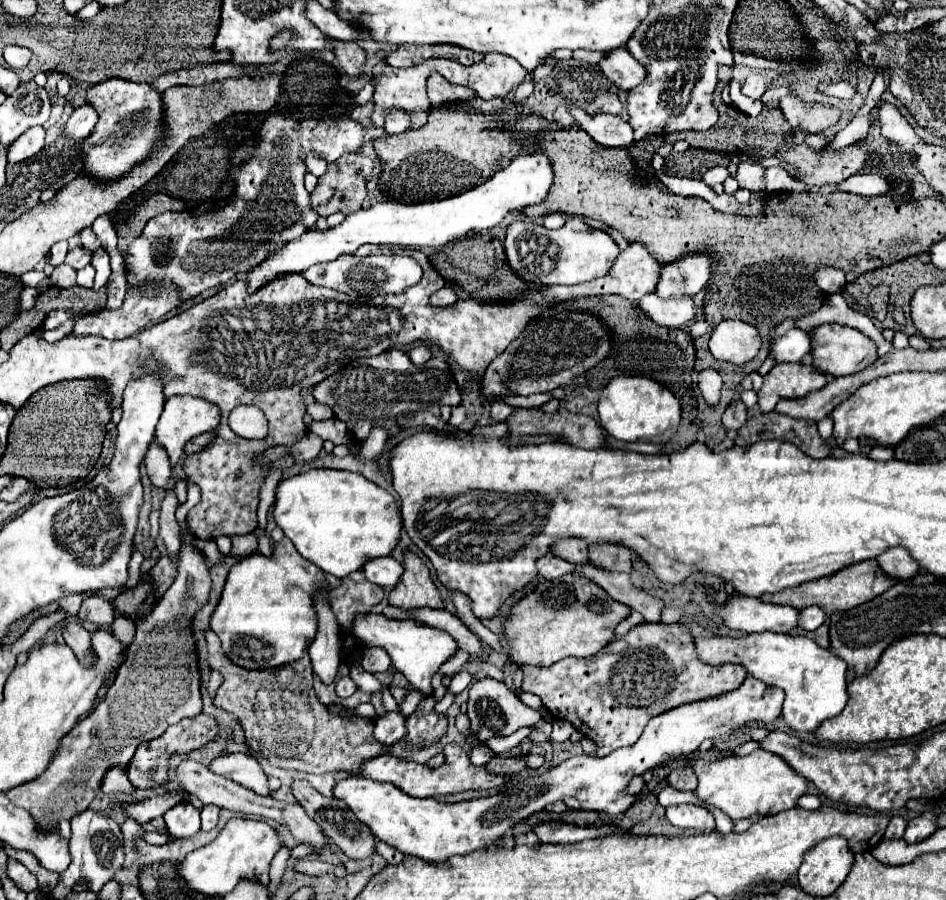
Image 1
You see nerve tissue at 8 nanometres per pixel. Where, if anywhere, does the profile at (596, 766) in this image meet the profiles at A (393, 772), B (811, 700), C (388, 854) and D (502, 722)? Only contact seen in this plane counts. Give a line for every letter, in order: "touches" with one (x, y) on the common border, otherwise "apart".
A: touches (395, 786)
B: touches (774, 686)
C: touches (392, 846)
D: apart

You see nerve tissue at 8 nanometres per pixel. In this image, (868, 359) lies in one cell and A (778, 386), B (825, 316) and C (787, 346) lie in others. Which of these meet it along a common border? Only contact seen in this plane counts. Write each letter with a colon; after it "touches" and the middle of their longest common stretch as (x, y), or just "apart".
A: touches (820, 371)
B: touches (853, 327)
C: touches (812, 341)

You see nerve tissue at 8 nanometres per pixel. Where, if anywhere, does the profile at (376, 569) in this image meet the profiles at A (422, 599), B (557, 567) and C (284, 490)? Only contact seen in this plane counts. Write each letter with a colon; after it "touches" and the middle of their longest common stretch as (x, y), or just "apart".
A: touches (400, 575)
B: apart
C: touches (373, 558)

